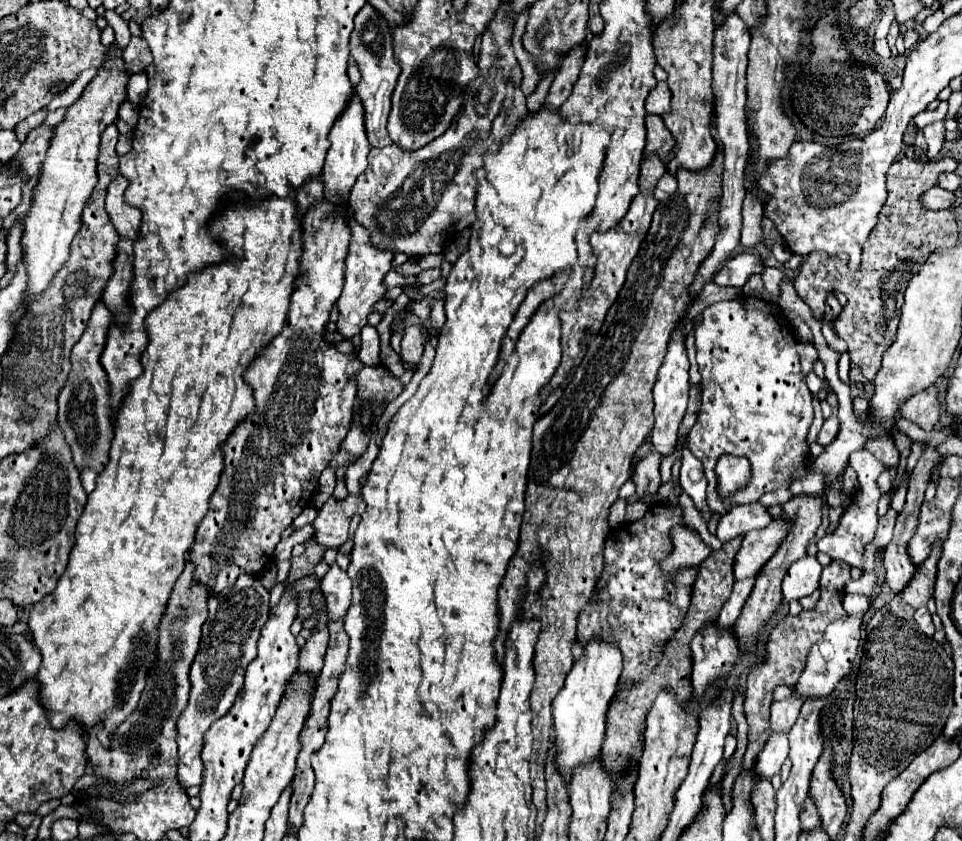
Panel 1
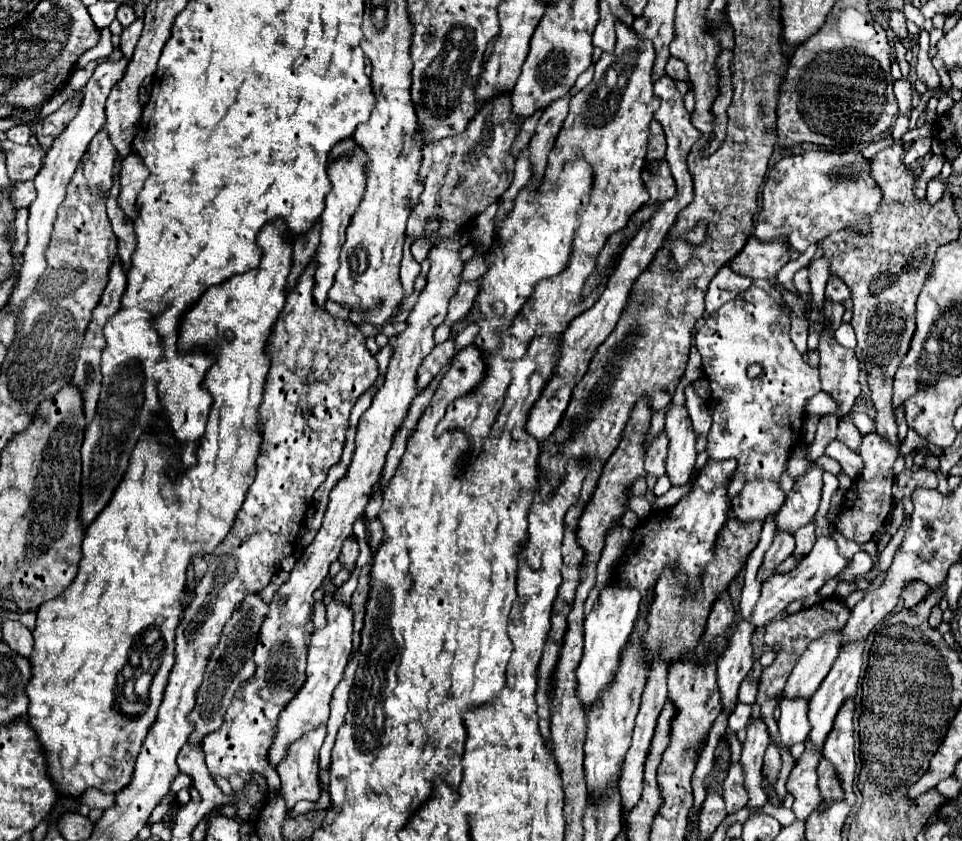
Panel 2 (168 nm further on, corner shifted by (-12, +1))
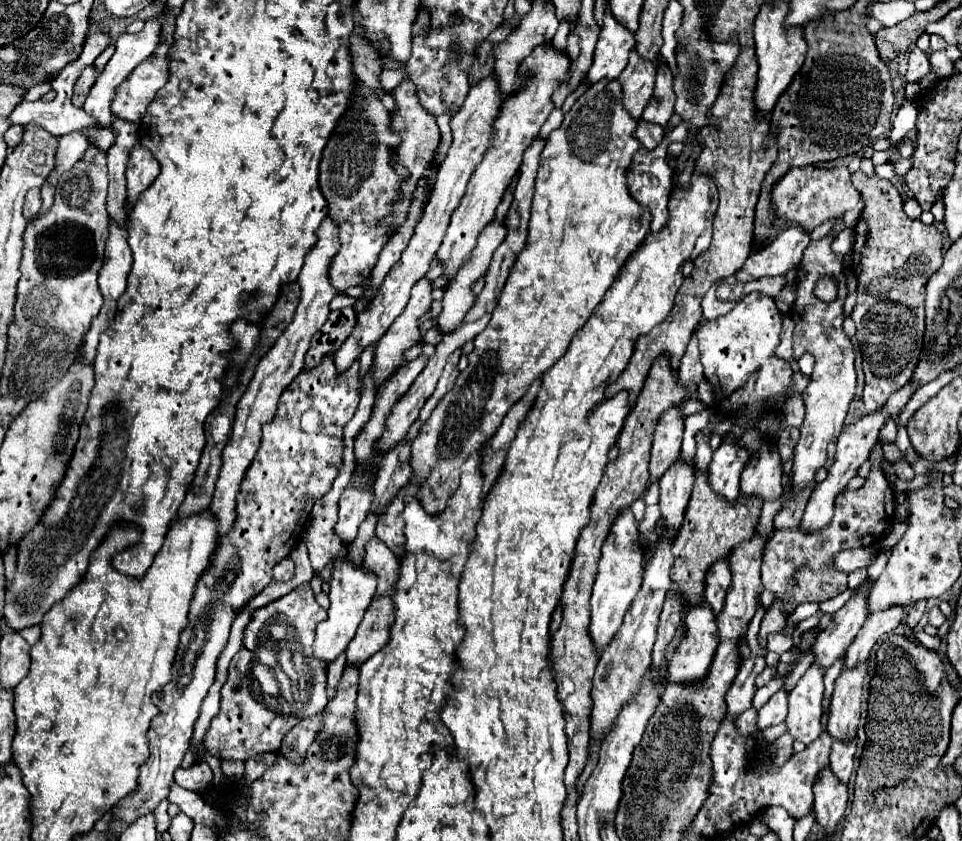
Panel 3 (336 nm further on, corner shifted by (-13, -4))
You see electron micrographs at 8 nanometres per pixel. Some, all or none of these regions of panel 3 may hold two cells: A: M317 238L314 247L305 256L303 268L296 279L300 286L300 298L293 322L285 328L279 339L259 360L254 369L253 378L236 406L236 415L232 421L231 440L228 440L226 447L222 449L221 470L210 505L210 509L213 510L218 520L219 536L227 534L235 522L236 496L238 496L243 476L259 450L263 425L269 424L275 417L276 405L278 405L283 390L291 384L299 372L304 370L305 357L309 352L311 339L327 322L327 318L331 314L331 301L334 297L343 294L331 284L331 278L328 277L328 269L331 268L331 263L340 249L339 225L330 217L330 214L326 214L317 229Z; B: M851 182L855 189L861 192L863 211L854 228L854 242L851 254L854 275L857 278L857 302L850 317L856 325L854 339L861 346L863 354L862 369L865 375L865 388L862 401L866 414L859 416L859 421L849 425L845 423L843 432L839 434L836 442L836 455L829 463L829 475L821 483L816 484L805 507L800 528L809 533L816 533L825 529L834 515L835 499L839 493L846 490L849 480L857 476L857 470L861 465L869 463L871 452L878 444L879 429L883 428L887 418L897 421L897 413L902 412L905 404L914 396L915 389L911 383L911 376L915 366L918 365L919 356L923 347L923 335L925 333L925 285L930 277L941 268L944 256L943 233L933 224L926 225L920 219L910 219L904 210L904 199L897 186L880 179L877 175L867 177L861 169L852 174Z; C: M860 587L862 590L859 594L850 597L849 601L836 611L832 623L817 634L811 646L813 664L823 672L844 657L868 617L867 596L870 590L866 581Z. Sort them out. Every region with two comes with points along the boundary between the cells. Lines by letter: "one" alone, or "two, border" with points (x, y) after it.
A: one
B: two, border (910, 383), (908, 382), (896, 389), (880, 409), (867, 413)
C: one

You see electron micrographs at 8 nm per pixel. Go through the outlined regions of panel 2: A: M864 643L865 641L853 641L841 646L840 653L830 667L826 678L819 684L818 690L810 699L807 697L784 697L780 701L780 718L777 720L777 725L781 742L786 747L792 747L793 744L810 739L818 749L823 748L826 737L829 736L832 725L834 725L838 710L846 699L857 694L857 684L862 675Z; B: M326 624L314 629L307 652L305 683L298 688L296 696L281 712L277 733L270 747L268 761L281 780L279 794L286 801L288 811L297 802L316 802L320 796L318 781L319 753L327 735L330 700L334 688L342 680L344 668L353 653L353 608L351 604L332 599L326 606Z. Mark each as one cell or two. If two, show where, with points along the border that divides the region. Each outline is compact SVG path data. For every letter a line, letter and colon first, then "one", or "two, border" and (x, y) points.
A: two, border (809, 699), (807, 712), (810, 724), (809, 738)
B: two, border (326, 723), (321, 723), (303, 732), (287, 747), (285, 755), (275, 767)

